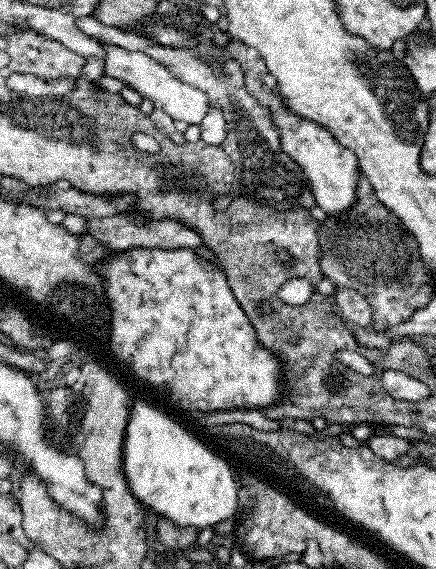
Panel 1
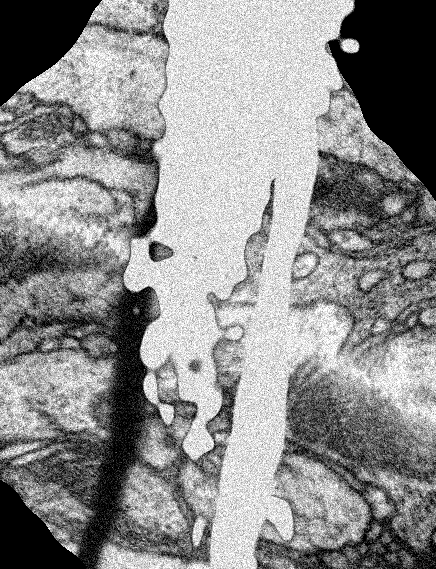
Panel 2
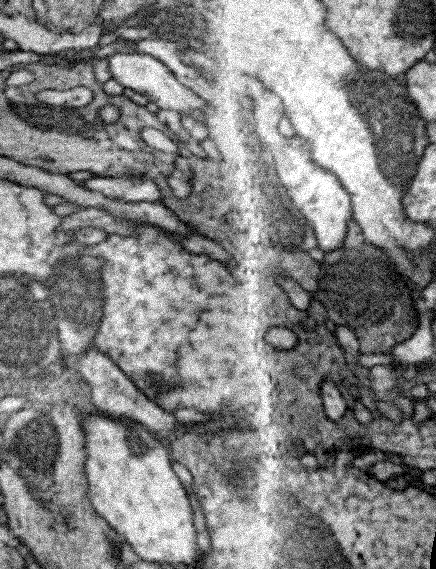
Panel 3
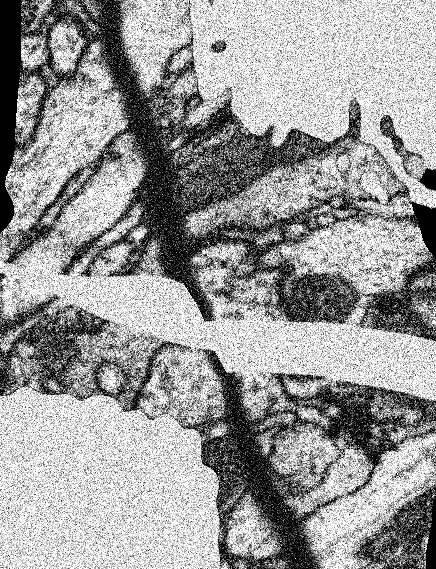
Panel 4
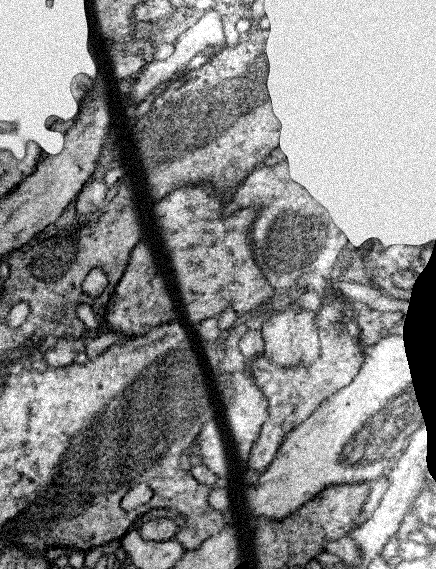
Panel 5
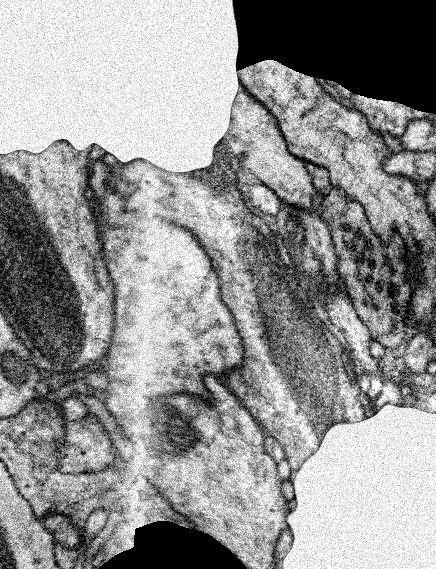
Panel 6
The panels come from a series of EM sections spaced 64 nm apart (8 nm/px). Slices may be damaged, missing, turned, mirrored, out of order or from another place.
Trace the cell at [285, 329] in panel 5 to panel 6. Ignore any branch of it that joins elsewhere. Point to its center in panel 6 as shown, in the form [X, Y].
[87, 451]

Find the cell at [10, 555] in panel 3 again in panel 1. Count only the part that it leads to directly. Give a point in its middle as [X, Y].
[3, 546]

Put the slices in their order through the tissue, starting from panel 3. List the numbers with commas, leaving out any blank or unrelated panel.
3, 1, 2, 4, 5, 6

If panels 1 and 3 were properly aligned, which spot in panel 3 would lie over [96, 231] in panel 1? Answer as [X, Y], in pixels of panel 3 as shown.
[109, 215]

